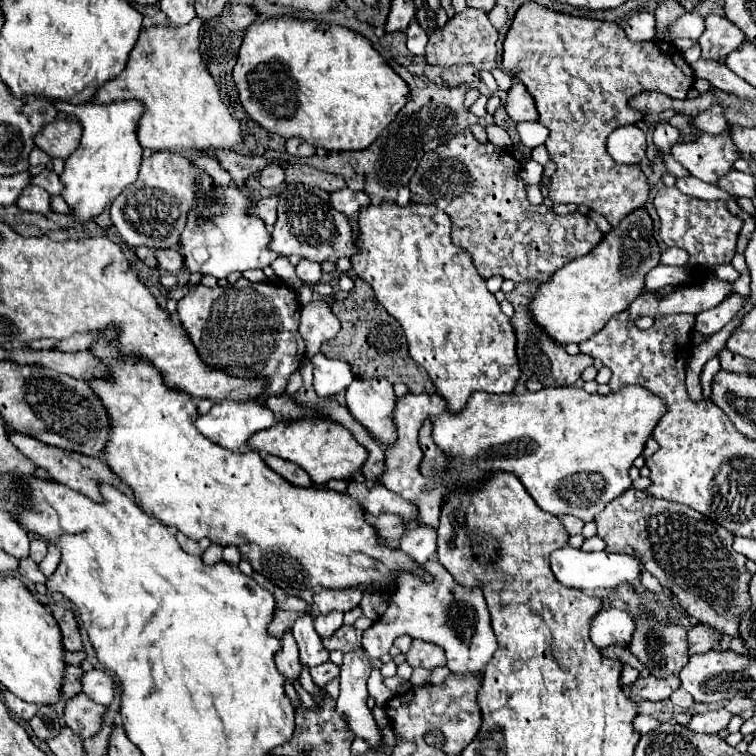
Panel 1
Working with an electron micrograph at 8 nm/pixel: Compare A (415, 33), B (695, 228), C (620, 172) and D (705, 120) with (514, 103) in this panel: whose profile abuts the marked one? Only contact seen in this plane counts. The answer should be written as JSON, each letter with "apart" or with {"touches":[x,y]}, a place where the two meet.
{"A":"apart","B":"apart","C":{"touches":[532,97]},"D":"apart"}

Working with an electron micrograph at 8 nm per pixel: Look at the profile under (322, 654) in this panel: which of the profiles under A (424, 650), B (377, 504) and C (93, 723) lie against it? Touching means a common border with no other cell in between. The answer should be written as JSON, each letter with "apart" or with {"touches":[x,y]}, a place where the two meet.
{"A":"apart","B":"apart","C":"apart"}

